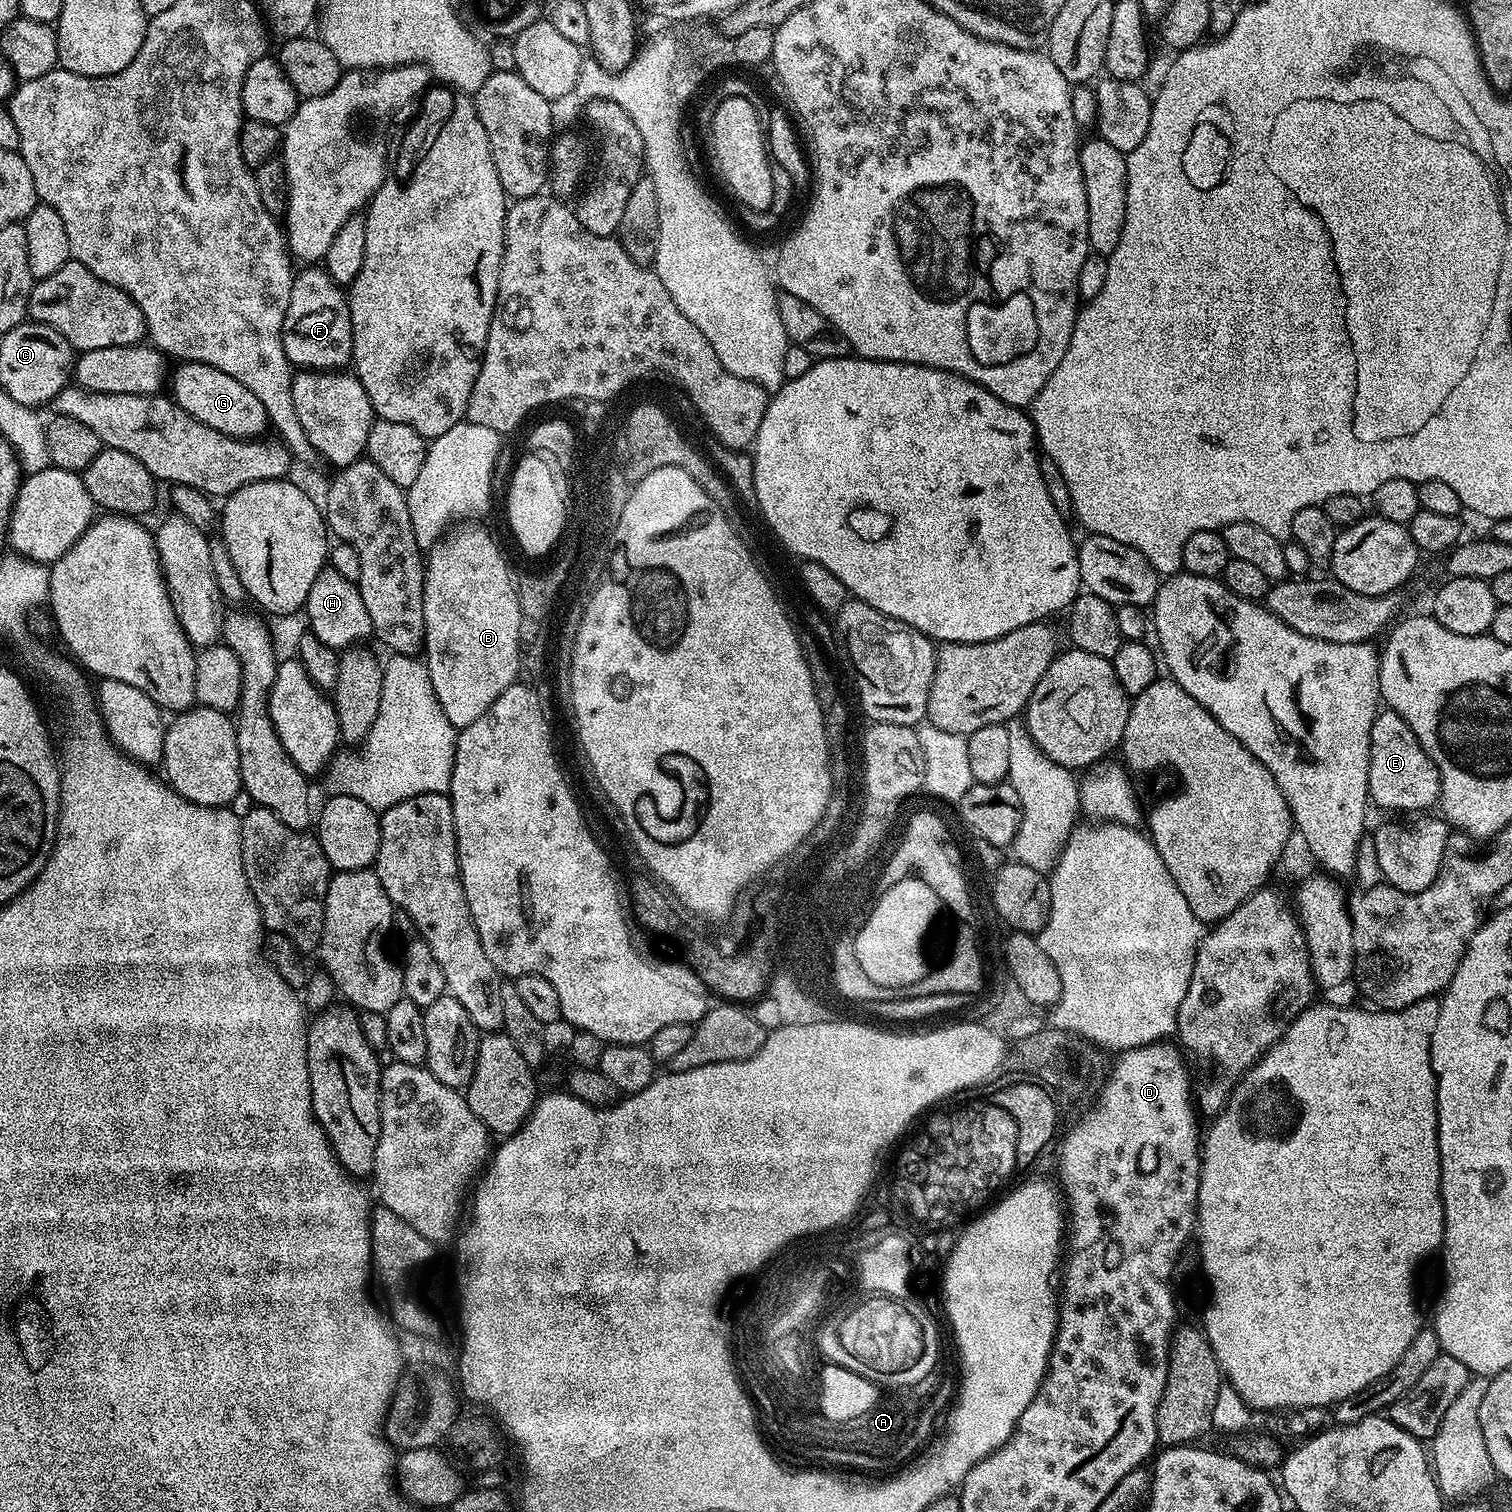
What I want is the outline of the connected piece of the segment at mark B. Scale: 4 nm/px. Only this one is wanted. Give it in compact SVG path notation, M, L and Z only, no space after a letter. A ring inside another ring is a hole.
M464 522L459 526L453 527L441 539L439 544L432 545L427 553L426 567L424 569L424 602L425 638L422 659L428 666L430 682L434 686L434 694L442 706L442 714L446 714L446 718L450 718L452 725L459 730L470 726L470 722L478 722L478 718L482 718L482 714L486 714L486 710L490 710L494 698L498 698L498 694L502 694L502 690L506 690L511 684L517 683L519 676L516 675L522 672L522 640L520 642L522 615L520 613L520 598L517 592L517 585L514 583L514 578L512 582L512 572L508 569L507 558L500 553L498 545L492 544L492 536L486 529L479 528L476 522Z

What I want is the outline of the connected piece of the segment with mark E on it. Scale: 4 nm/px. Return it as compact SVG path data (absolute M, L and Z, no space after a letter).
M1377 711L1370 730L1368 763L1368 798L1388 814L1420 814L1437 807L1440 798L1438 766L1430 758L1410 726L1397 712Z

